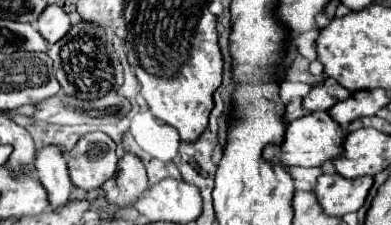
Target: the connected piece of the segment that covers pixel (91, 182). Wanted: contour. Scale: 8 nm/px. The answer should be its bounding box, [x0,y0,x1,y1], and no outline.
[68,132,116,190]

